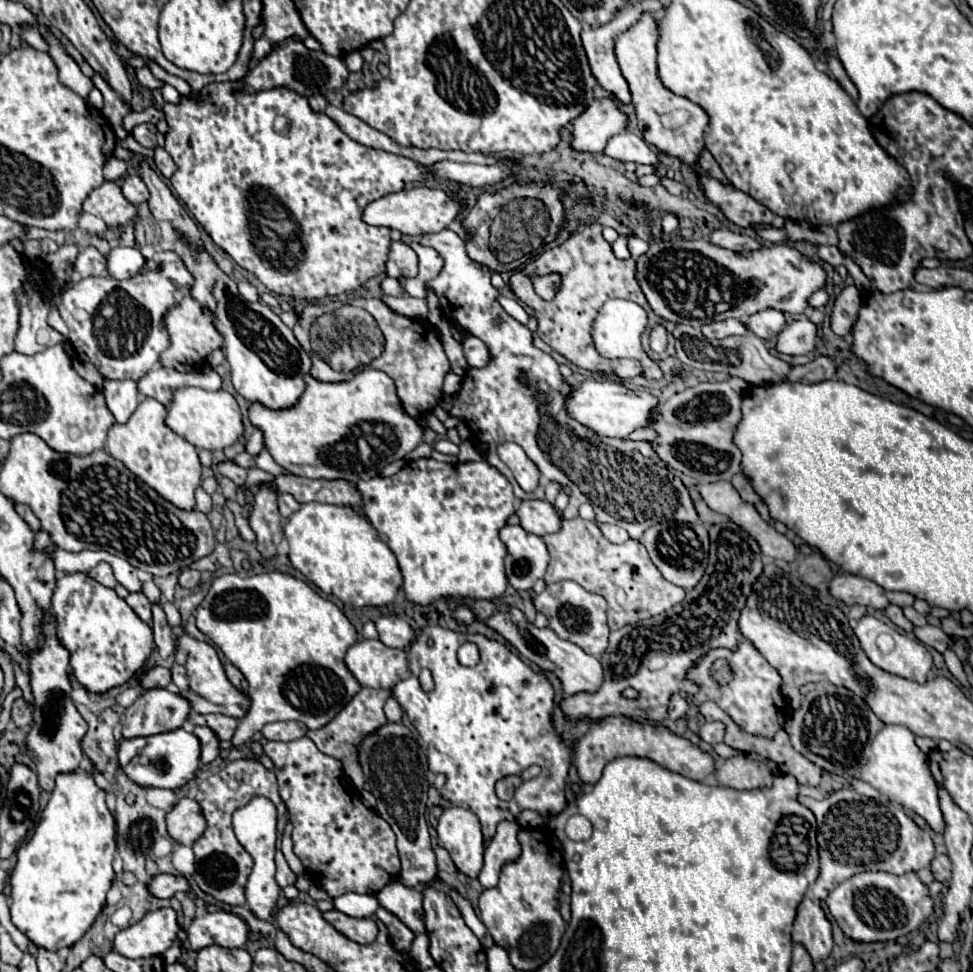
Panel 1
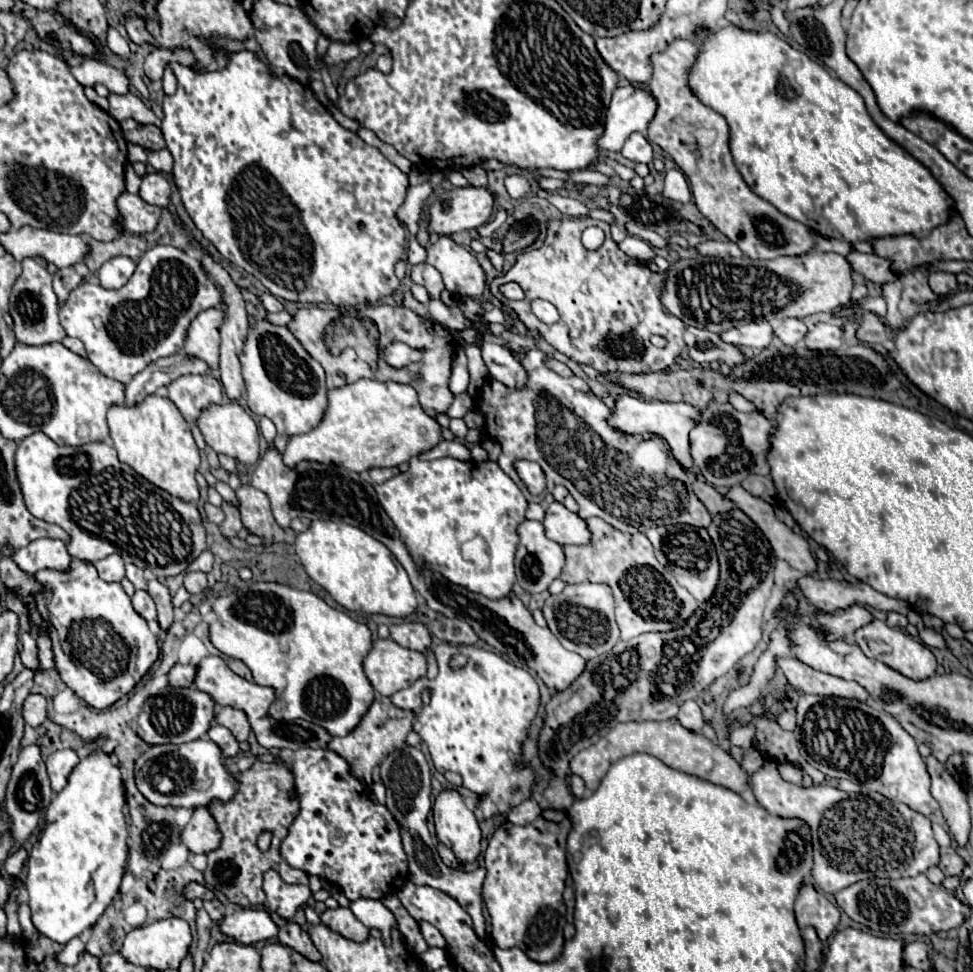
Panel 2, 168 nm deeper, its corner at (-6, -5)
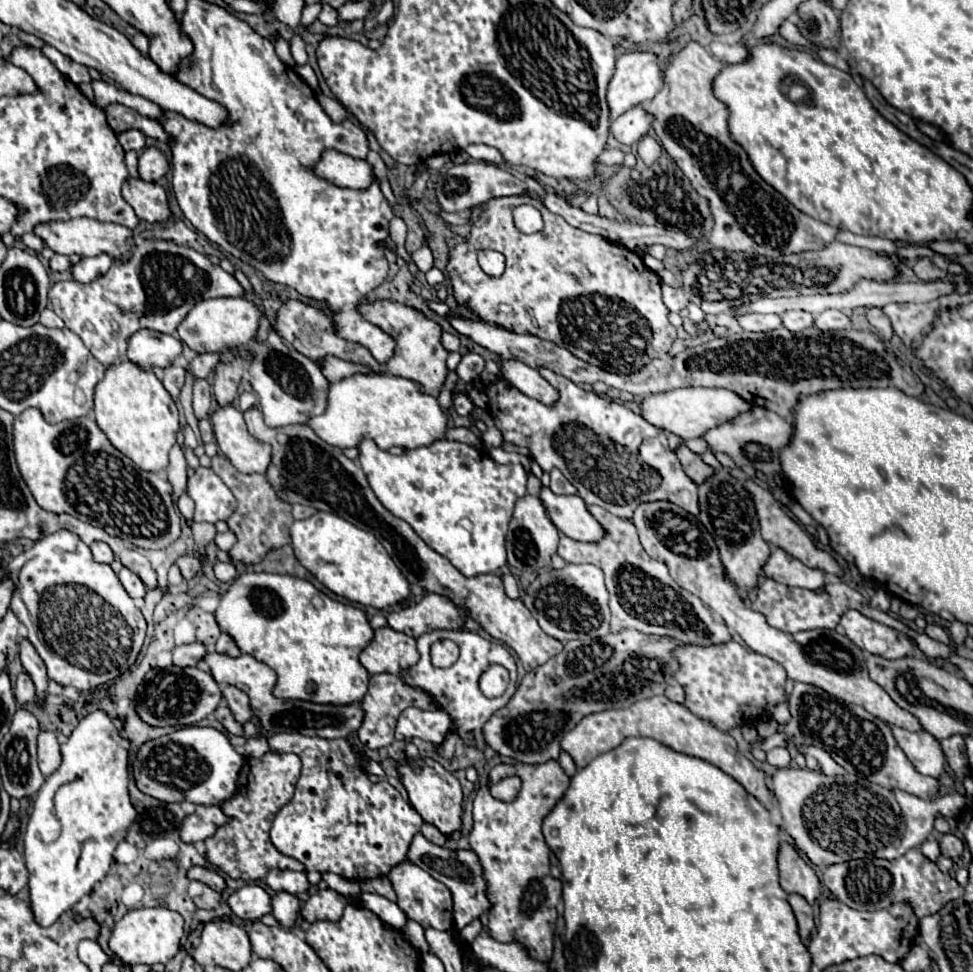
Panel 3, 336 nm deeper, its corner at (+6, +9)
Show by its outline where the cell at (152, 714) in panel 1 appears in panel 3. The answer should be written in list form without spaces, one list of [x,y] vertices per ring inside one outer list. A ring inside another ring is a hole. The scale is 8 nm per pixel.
[[[171,666],[167,670],[155,672],[151,678],[139,684],[137,698],[135,698],[135,712],[143,722],[151,726],[179,728],[187,724],[197,724],[205,716],[213,714],[219,702],[221,702],[221,690],[207,670]]]

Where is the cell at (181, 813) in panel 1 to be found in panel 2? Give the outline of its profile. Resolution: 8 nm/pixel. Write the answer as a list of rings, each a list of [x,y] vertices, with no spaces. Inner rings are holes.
[[[207,808],[193,810],[193,818],[183,828],[181,838],[193,854],[207,854],[221,844],[221,832]]]

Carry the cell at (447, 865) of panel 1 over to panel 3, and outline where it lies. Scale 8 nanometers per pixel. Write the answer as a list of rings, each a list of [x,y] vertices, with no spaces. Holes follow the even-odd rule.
[[[423,824],[421,826],[421,834],[429,840],[429,842],[433,842],[433,844],[437,844],[437,846],[443,846],[445,844],[445,836],[435,828],[435,826],[431,826],[431,824]]]

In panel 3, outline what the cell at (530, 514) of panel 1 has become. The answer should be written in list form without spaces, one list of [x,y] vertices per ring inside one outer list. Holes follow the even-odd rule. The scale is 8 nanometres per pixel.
[[[541,488],[539,498],[549,520],[561,534],[579,542],[595,542],[603,536],[601,526],[597,526],[597,520],[587,512],[585,502],[579,496],[559,496],[549,488]]]

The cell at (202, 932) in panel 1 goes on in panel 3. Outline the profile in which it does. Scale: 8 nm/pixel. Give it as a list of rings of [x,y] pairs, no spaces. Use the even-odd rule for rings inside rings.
[[[245,884],[229,896],[227,904],[231,912],[245,922],[261,920],[271,912],[271,898],[259,884]]]

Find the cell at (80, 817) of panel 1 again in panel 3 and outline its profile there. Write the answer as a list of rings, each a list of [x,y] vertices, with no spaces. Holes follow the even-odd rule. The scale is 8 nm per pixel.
[[[91,712],[77,724],[69,740],[61,746],[63,762],[59,770],[43,782],[33,800],[33,812],[23,834],[23,856],[29,872],[31,910],[39,926],[51,926],[57,922],[63,912],[71,910],[85,894],[93,890],[97,882],[105,878],[113,864],[115,846],[125,838],[127,828],[137,814],[129,802],[127,790],[127,746],[129,742],[115,730],[105,712]]]

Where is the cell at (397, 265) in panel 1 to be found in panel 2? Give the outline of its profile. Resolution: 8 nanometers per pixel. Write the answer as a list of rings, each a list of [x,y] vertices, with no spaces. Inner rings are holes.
[[[425,262],[413,266],[413,270],[411,270],[411,278],[413,278],[415,284],[425,286],[427,292],[429,292],[429,296],[433,296],[433,298],[439,298],[441,290],[445,288],[445,284],[443,284],[441,274],[437,272],[437,268],[433,268],[431,264],[425,264]]]

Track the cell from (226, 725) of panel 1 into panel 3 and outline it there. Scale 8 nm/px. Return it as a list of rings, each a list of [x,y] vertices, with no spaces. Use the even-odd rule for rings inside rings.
[[[221,686],[221,692],[223,692],[223,700],[227,702],[227,708],[233,712],[237,722],[243,724],[251,720],[253,712],[249,710],[249,698],[241,690],[237,690],[235,686]]]

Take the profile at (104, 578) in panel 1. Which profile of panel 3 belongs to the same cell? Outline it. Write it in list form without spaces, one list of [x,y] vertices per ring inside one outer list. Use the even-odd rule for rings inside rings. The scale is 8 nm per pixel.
[[[93,542],[89,548],[91,548],[91,554],[93,554],[93,558],[97,562],[105,562],[105,564],[113,562],[113,552],[111,552],[109,544],[105,544],[105,542]]]

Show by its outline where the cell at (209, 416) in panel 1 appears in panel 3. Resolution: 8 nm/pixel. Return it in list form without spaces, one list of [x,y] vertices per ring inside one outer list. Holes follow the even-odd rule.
[[[219,406],[211,416],[219,450],[231,460],[239,472],[265,474],[271,462],[271,448],[249,436],[243,414],[233,406]]]

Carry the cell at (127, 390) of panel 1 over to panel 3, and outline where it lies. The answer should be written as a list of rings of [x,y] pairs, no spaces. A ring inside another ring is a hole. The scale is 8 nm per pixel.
[[[139,330],[129,340],[127,358],[141,370],[167,368],[183,354],[183,344],[167,334],[153,334],[153,330]]]

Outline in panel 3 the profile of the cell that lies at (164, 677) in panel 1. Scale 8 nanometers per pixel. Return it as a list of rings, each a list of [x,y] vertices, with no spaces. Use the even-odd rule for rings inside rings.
[[[199,642],[187,644],[187,646],[177,646],[173,650],[173,664],[179,666],[179,668],[197,666],[203,656],[205,656],[205,646],[199,644]]]

